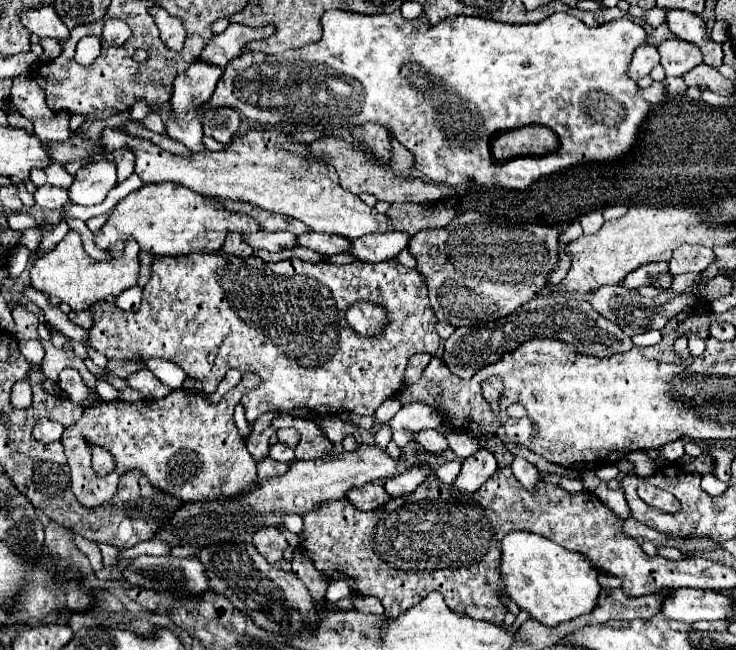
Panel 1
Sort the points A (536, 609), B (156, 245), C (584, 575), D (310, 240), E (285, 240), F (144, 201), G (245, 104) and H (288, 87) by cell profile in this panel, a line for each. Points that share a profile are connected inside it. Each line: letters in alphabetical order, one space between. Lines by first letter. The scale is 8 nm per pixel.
A C
B F
D
E
G H

